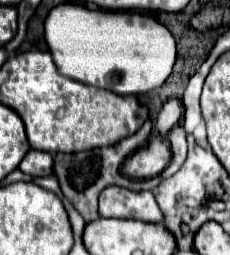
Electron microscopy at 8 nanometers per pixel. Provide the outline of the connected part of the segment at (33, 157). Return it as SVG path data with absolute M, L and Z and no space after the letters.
M29 149L27 155L23 157L23 161L19 163L19 169L27 175L33 175L33 177L45 177L51 173L53 169L53 157L45 151L35 151L35 149Z

